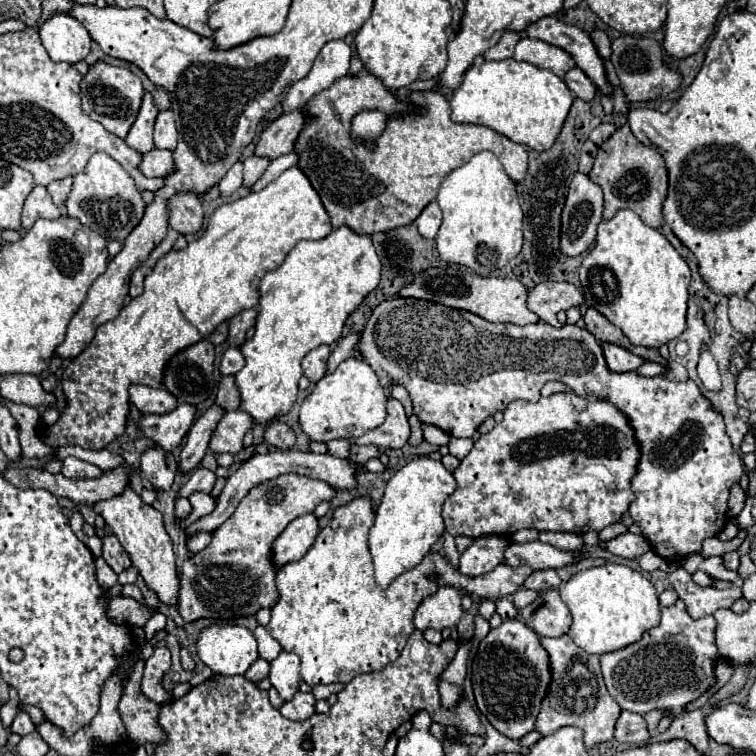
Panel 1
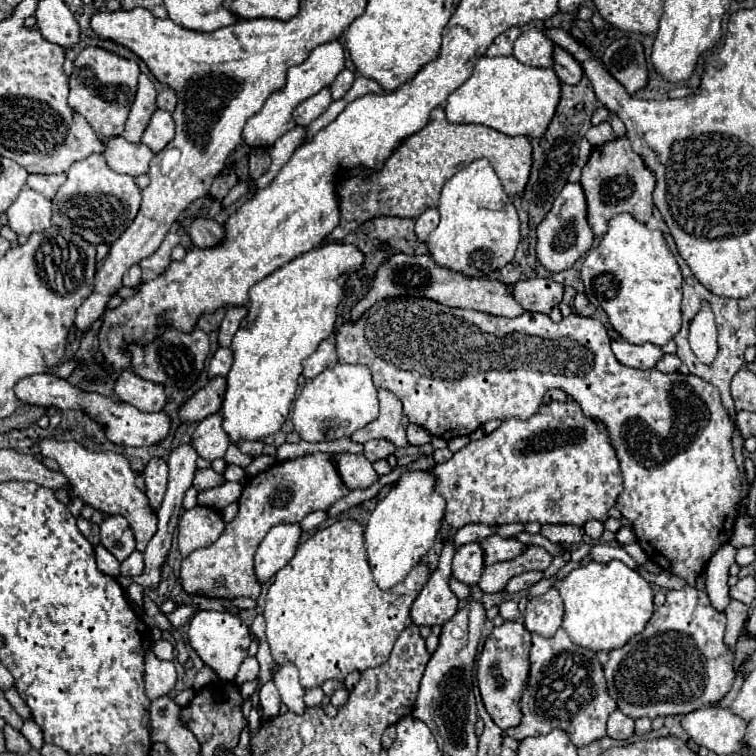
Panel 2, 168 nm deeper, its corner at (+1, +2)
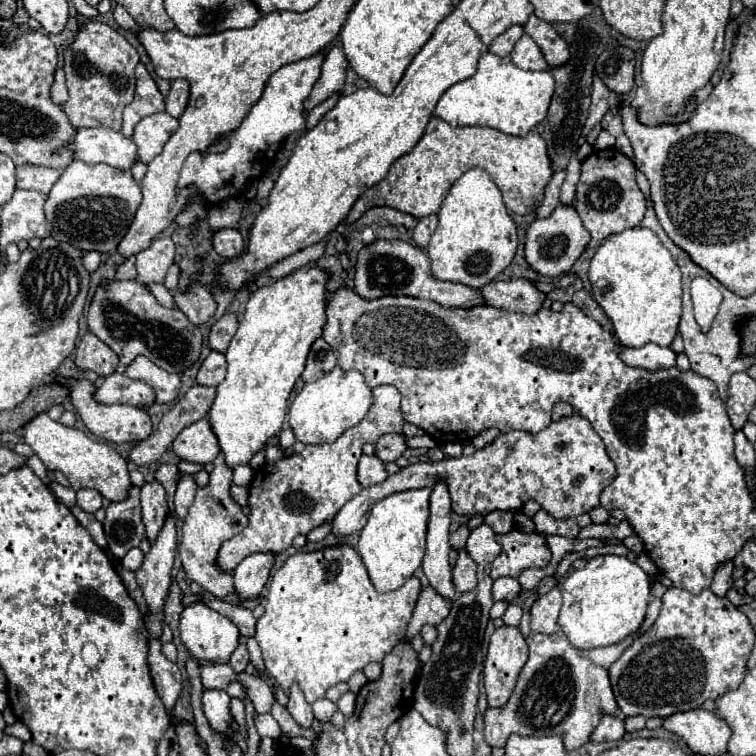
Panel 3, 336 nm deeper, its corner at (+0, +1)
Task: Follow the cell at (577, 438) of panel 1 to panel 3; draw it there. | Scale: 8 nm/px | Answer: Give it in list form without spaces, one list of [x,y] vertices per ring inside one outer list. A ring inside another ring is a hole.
[[[570,415],[568,419],[552,421],[544,431],[538,431],[538,433],[530,433],[530,431],[502,433],[490,445],[478,449],[472,455],[462,455],[462,457],[454,457],[454,459],[446,457],[444,461],[438,461],[438,463],[428,461],[428,463],[408,465],[408,467],[400,469],[398,473],[388,475],[386,481],[372,485],[372,487],[366,487],[356,497],[352,497],[340,509],[340,513],[334,517],[332,533],[336,533],[336,535],[356,533],[364,527],[364,523],[368,521],[368,511],[380,499],[386,499],[388,495],[398,493],[398,491],[406,491],[406,489],[434,487],[436,481],[440,481],[440,479],[448,479],[448,493],[452,499],[452,511],[458,515],[486,517],[492,511],[520,511],[524,507],[524,503],[528,503],[528,499],[534,499],[550,517],[570,519],[570,517],[578,517],[582,513],[590,513],[594,507],[600,507],[600,493],[608,487],[608,483],[612,483],[612,479],[616,479],[616,467],[610,461],[610,457],[604,449],[604,443],[596,435],[592,425],[582,415]]]

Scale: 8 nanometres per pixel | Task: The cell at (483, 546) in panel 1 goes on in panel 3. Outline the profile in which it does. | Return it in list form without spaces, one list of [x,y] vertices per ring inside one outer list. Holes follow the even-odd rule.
[[[464,549],[458,553],[458,561],[452,569],[452,581],[460,593],[472,591],[476,587],[476,563]]]

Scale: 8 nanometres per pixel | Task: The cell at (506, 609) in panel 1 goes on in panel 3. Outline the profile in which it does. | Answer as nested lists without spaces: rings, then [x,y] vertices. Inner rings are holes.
[[[508,605],[508,609],[506,609],[506,613],[504,613],[502,621],[504,621],[506,625],[518,627],[518,623],[520,623],[520,617],[522,617],[522,607],[520,607],[520,605]]]

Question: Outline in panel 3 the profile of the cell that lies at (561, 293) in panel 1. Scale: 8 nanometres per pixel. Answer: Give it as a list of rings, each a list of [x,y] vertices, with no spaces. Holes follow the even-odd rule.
[[[528,279],[492,281],[480,291],[486,299],[486,305],[518,313],[536,313],[546,299],[546,295],[538,291],[536,285]]]

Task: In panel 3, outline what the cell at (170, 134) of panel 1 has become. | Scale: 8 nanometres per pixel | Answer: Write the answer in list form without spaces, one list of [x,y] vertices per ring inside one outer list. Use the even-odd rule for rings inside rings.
[[[166,111],[144,117],[132,135],[132,141],[138,145],[138,159],[142,163],[150,163],[170,139],[170,135],[178,129],[178,119],[170,117]]]

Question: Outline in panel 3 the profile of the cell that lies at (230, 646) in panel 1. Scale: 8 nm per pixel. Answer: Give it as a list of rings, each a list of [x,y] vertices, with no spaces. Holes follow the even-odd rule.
[[[194,603],[182,611],[180,637],[182,637],[186,649],[192,653],[194,659],[212,661],[212,663],[230,663],[230,655],[238,647],[240,631],[228,617],[220,615],[218,611],[206,607],[202,603]]]

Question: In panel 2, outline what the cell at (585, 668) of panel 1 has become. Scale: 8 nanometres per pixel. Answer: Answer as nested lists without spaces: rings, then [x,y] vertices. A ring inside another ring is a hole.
[[[559,628],[551,638],[543,638],[539,634],[531,634],[531,638],[531,668],[519,700],[523,716],[519,726],[503,730],[503,736],[523,740],[527,736],[549,734],[551,730],[559,728],[569,734],[575,746],[585,746],[603,738],[607,718],[617,706],[607,694],[603,668],[597,654],[573,644],[563,628]]]

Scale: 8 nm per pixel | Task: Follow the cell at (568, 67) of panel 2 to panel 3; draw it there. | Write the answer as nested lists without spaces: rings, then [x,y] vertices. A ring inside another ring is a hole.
[[[532,15],[528,19],[528,23],[524,25],[524,31],[538,43],[538,47],[542,49],[542,53],[552,69],[568,63],[568,59],[570,59],[568,45],[564,43],[564,39],[560,39],[560,35],[546,21]]]

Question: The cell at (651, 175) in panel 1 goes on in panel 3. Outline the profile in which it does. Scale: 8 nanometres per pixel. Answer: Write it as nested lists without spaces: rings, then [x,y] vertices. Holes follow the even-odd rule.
[[[614,147],[592,151],[592,155],[582,163],[582,177],[576,189],[574,207],[592,235],[588,247],[598,247],[608,235],[636,227],[646,213],[646,199],[636,185],[636,167],[632,159]]]

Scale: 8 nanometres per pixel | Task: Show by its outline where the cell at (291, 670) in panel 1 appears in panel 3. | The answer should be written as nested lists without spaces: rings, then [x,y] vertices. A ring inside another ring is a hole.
[[[292,683],[290,687],[290,693],[288,693],[288,711],[290,715],[296,719],[298,725],[302,727],[310,727],[312,719],[314,719],[314,713],[312,713],[312,705],[304,699],[304,693],[300,691],[298,683]]]

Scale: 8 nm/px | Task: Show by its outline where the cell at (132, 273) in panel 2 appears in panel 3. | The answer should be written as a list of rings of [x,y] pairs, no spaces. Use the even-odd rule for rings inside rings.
[[[126,259],[122,265],[118,265],[118,271],[116,271],[116,279],[134,279],[136,277],[136,267],[132,263],[132,259]]]

